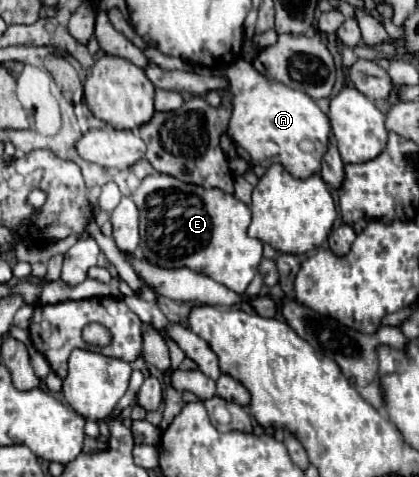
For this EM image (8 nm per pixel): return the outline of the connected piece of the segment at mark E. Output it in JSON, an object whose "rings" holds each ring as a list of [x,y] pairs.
{"rings":[[[165,173],[147,175],[131,199],[139,209],[139,255],[145,261],[163,269],[193,269],[243,295],[263,257],[263,243],[247,235],[251,211],[245,203],[221,189],[183,183]]]}

